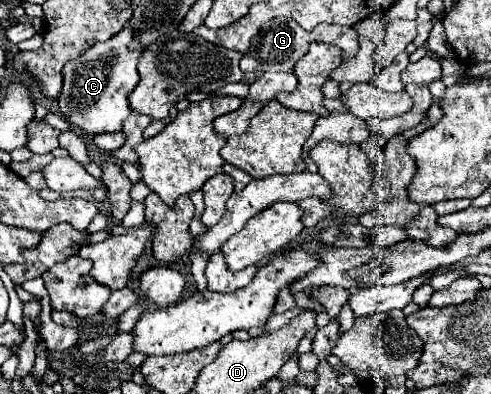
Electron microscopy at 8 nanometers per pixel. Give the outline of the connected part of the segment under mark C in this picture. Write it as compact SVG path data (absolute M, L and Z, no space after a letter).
M126 25L118 35L110 37L108 41L94 43L84 55L66 63L62 69L64 87L58 97L58 105L62 115L88 135L96 133L110 133L120 131L122 121L130 115L130 103L126 95L134 91L138 85L138 59L142 51L130 51L130 39L134 39L134 31Z

